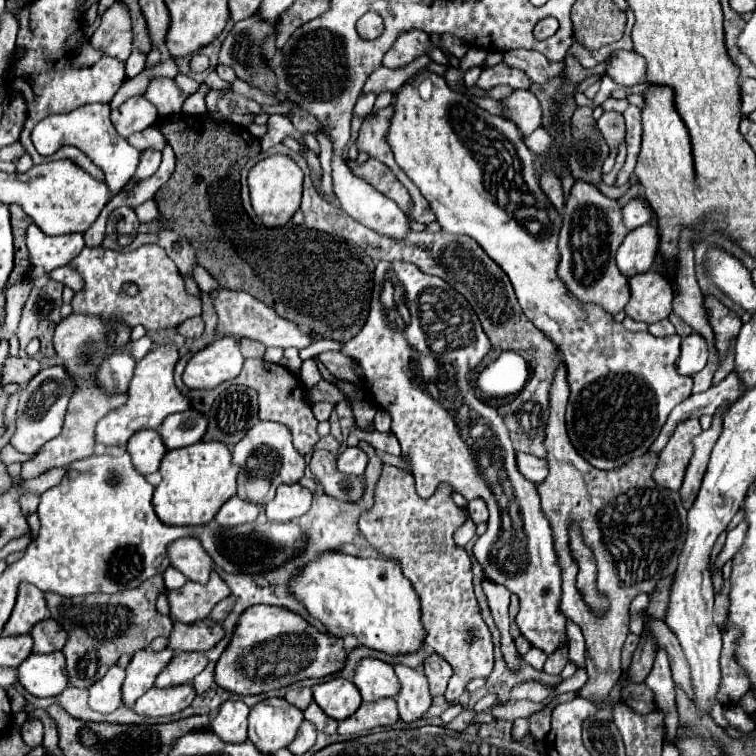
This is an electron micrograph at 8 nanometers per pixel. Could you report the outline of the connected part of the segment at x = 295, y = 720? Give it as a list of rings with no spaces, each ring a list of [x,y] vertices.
[[[264,699],[250,709],[248,739],[260,753],[274,755],[292,743],[304,715],[284,699]]]

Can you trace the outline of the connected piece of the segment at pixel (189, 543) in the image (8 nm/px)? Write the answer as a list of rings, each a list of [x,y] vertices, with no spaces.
[[[184,537],[178,541],[172,541],[168,545],[168,559],[174,569],[178,569],[186,579],[196,583],[206,583],[212,569],[212,559],[196,541],[194,537]]]

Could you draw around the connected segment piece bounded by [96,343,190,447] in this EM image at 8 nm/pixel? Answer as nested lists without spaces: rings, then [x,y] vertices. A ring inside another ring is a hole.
[[[168,343],[162,347],[156,347],[154,351],[148,351],[146,357],[142,361],[136,363],[134,369],[134,377],[130,381],[128,387],[128,401],[110,411],[106,417],[100,419],[100,423],[96,425],[96,441],[104,443],[104,445],[126,445],[126,441],[140,429],[156,429],[162,425],[164,417],[172,415],[172,413],[180,413],[186,411],[190,407],[188,399],[176,389],[174,379],[172,379],[172,371],[174,365],[178,361],[178,349]]]

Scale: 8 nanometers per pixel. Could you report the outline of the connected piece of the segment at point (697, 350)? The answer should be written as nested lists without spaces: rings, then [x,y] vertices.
[[[692,333],[686,339],[682,339],[682,353],[676,363],[680,375],[696,375],[700,369],[704,369],[706,361],[708,361],[708,345],[704,337]]]

